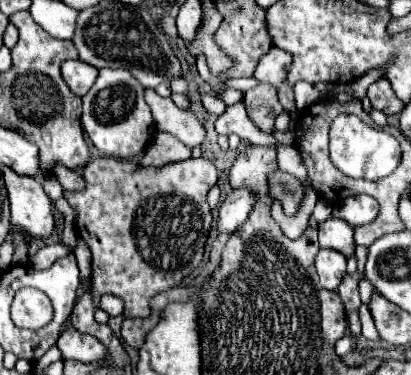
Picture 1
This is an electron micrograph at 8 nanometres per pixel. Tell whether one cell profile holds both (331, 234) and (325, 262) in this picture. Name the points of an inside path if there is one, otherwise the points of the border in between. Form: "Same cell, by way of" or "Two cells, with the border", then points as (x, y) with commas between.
Two cells, with the border (319, 249), (336, 250), (336, 252), (341, 252), (347, 259)

